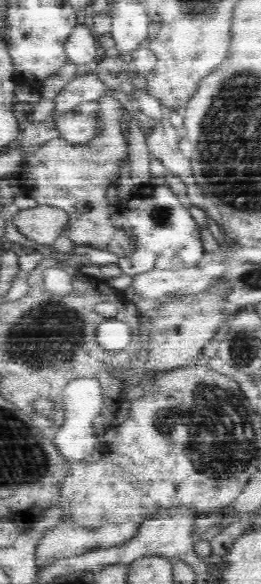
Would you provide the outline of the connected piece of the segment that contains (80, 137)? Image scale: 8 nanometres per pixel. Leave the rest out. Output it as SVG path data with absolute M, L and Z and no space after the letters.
M56 110L50 117L50 124L53 124L59 136L71 144L85 144L94 132L94 114L85 116L81 112L73 110Z

